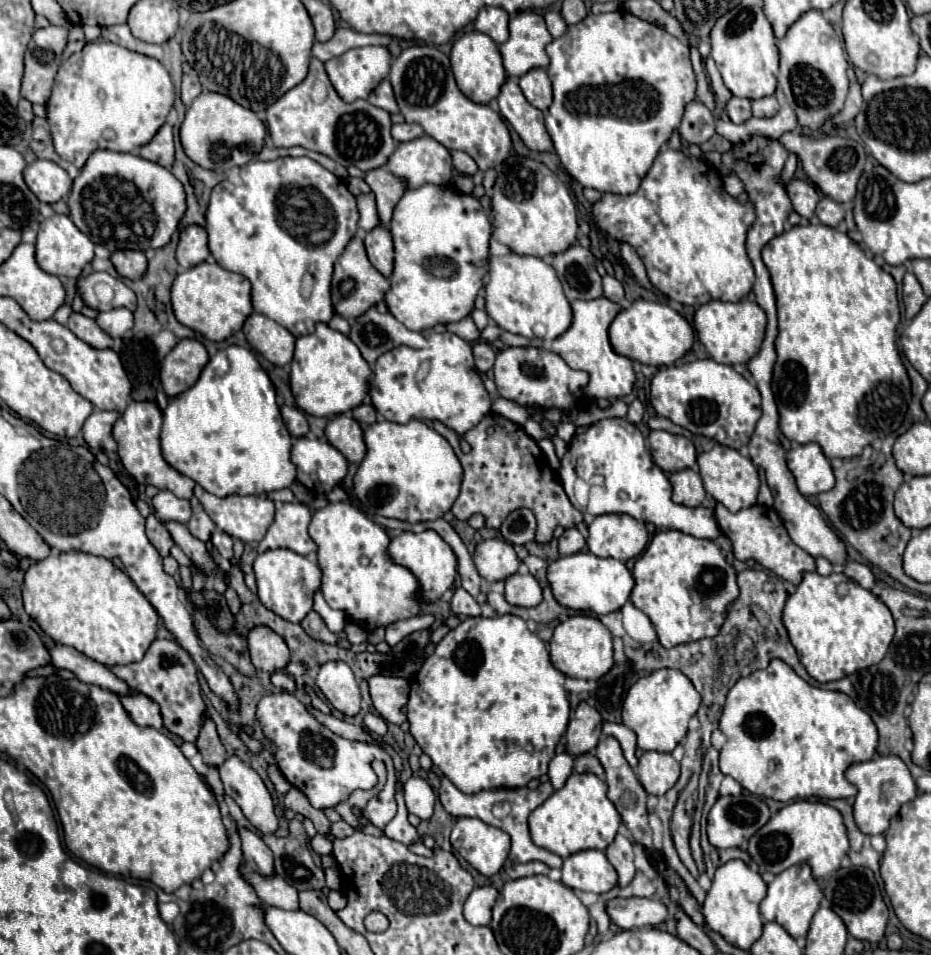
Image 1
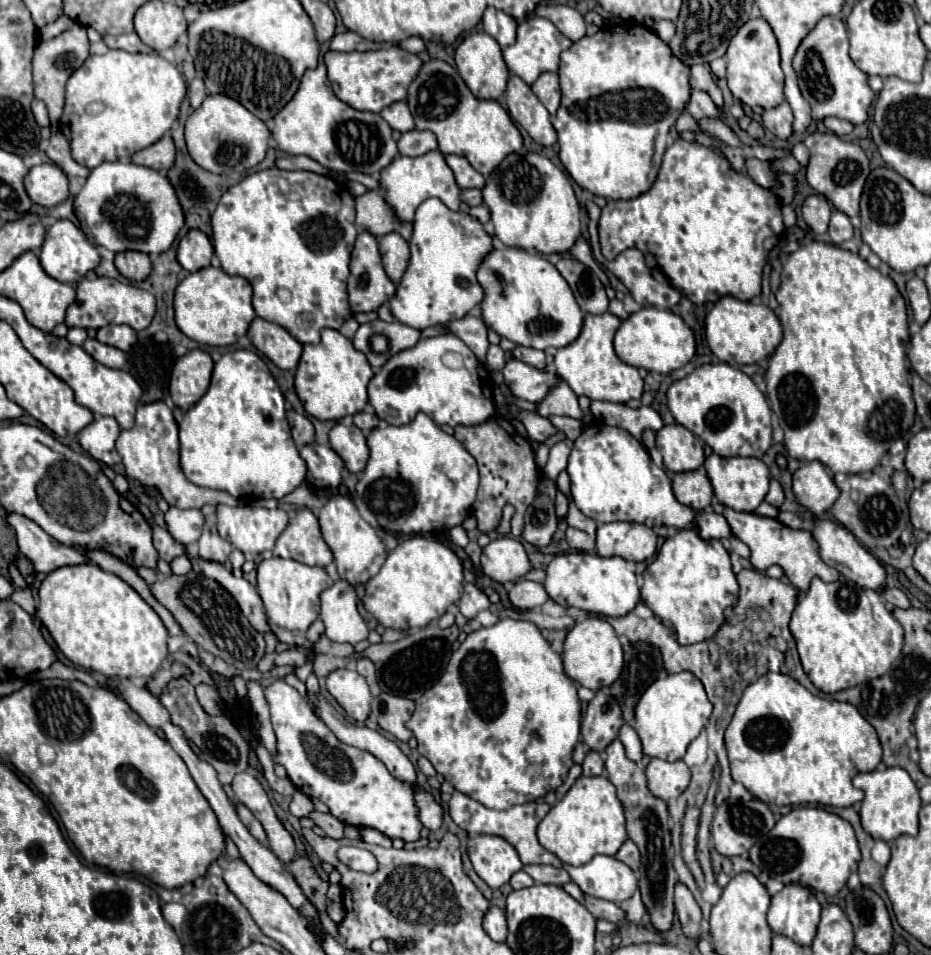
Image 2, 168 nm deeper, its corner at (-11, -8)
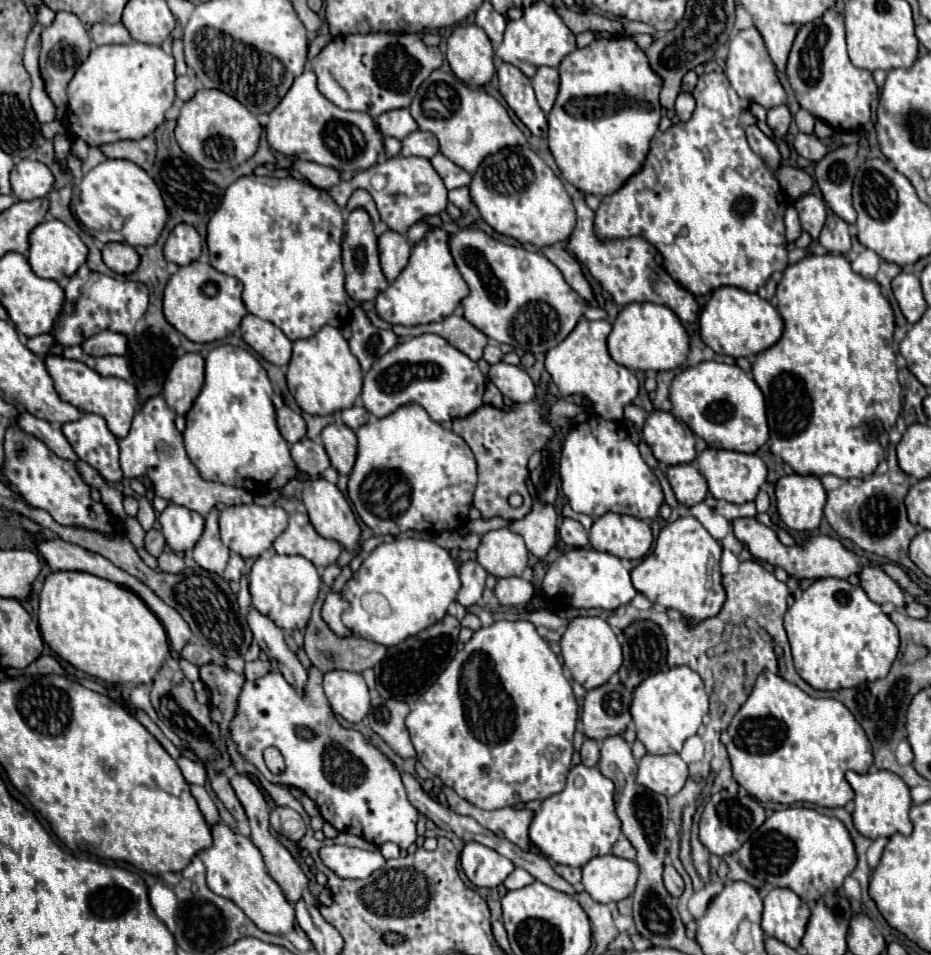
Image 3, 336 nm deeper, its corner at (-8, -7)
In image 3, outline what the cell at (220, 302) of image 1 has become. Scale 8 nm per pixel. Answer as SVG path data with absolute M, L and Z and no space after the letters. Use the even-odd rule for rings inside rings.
M194 261L186 267L180 267L166 283L162 305L164 317L170 325L174 325L184 337L194 343L210 343L216 339L224 339L228 333L236 331L242 317L248 313L242 303L242 283L230 275L216 271L208 263ZM212 283L216 287L214 295L204 293L204 285Z

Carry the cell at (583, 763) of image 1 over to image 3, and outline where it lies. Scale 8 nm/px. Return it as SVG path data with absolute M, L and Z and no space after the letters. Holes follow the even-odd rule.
M584 739L584 745L580 749L580 755L582 755L582 763L588 765L588 767L596 767L598 759L600 759L600 747L598 747L598 741L594 739Z

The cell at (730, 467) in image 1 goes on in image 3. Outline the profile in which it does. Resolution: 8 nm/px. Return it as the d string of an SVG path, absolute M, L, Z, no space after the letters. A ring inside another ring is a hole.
M704 449L698 455L698 469L708 481L708 489L716 499L724 499L728 503L746 503L754 501L756 493L766 481L766 465L758 455L752 453L738 453L726 449Z

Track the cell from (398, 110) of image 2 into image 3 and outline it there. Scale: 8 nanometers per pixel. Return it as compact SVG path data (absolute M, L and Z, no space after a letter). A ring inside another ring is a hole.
M394 109L394 111L382 113L378 117L378 127L384 135L390 135L396 139L404 139L406 135L418 129L414 117L410 115L410 109Z

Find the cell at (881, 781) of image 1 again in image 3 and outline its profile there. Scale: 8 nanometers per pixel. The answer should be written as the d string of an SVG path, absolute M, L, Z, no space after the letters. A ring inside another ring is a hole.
M854 771L846 773L846 781L854 789L854 827L868 839L876 837L890 837L894 833L910 835L912 833L912 823L908 817L912 799L910 799L910 789L904 785L900 777L896 777L890 771L876 771L876 773L864 773L858 775Z

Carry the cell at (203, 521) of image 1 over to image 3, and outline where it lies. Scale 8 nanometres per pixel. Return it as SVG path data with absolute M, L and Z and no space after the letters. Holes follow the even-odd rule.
M214 507L206 519L206 529L194 547L194 561L212 573L223 575L229 560L230 551L222 545L218 535L218 509Z

